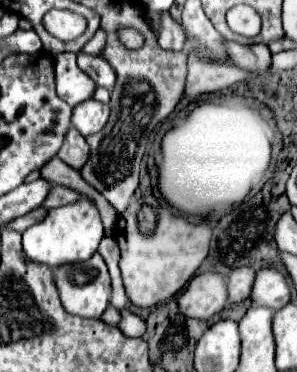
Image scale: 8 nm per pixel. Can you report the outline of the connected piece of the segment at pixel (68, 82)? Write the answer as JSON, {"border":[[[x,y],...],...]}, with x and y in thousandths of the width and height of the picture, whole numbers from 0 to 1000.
{"border":[[[215,142],[189,148],[189,239],[202,266],[215,266],[236,288],[256,288],[316,255],[323,223],[269,191],[249,142]]]}

